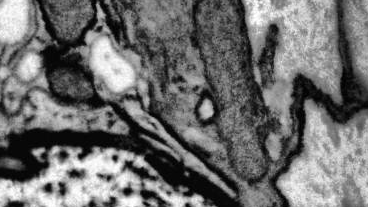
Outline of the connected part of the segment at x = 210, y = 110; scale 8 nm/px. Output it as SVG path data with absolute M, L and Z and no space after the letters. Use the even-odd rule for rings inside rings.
M202 95L202 101L200 101L200 105L198 105L198 119L202 121L202 123L210 123L210 121L214 121L214 117L216 117L216 103L214 103L214 99L210 97L210 95Z

